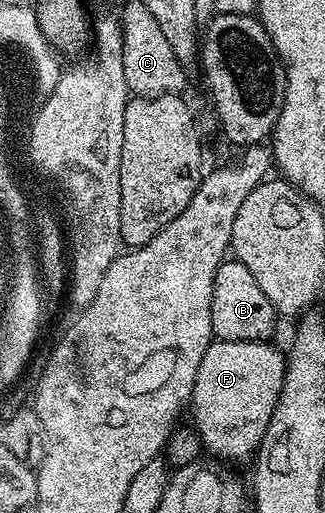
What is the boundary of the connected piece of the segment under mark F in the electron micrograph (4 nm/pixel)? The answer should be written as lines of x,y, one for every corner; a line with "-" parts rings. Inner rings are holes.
215,339
208,350
204,350
204,358
200,358
192,397
192,424
202,440
203,449
207,453
210,451
219,461
249,461
257,453
258,445
268,430
286,373
283,349
272,345
260,340

